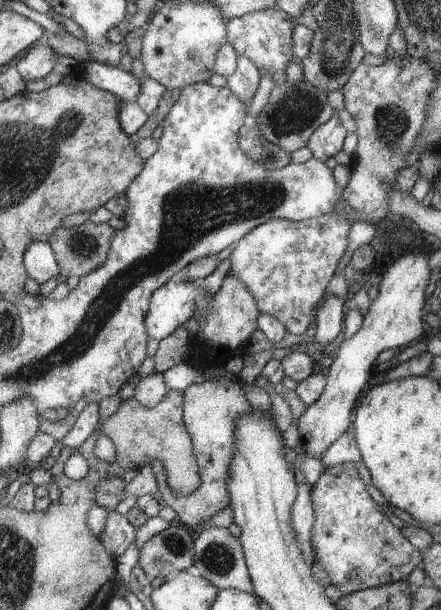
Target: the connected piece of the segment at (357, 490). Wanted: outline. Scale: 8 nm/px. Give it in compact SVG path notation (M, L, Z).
M356 462L327 466L312 489L316 525L311 544L331 584L342 593L353 594L406 581L414 569L422 567L425 553L408 539L402 529L390 523L382 506L370 497L366 483L358 475Z

